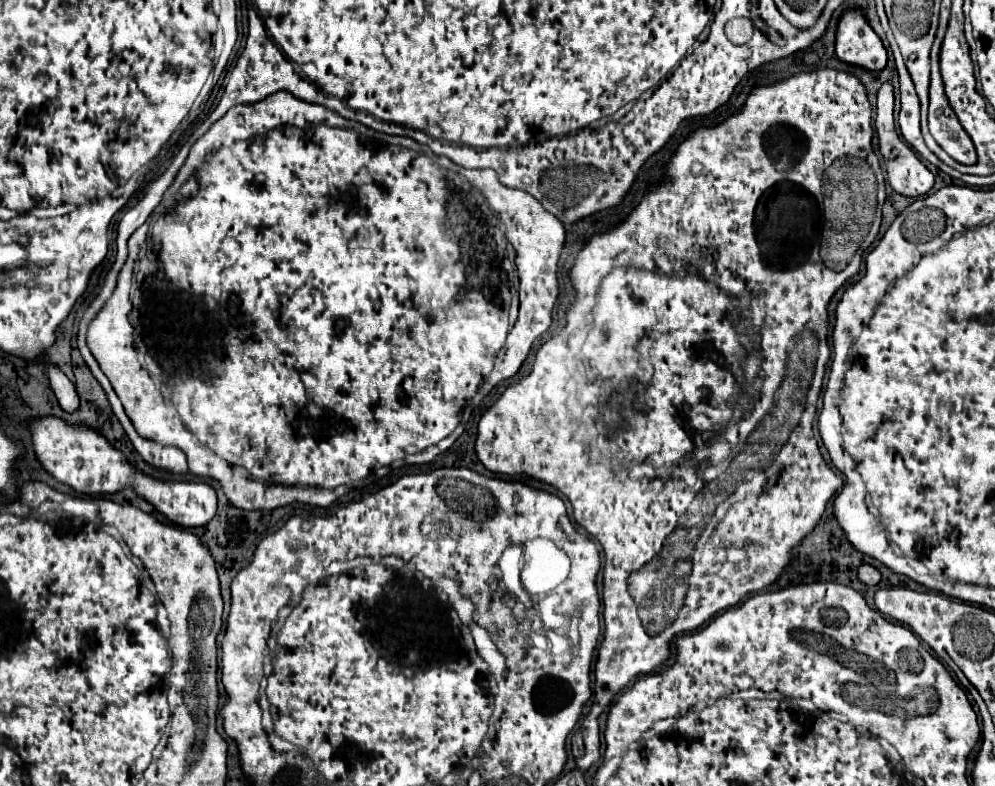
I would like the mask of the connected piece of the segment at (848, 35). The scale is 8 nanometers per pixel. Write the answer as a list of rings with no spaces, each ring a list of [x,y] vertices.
[[[860,8],[844,10],[836,32],[836,54],[848,64],[868,70],[886,66],[886,48]]]

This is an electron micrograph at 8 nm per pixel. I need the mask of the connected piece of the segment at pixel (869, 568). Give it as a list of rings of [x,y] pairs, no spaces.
[[[862,564],[858,568],[858,578],[860,578],[860,582],[872,586],[872,584],[878,584],[880,582],[880,572],[872,564]]]

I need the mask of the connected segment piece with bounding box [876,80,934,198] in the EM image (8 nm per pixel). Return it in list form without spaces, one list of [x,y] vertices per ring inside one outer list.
[[[886,80],[880,90],[878,90],[878,102],[876,102],[876,132],[880,138],[880,152],[884,156],[886,162],[886,172],[888,172],[888,182],[890,186],[904,196],[912,196],[912,198],[920,198],[924,194],[928,194],[934,186],[934,174],[918,160],[918,156],[912,152],[912,148],[908,144],[904,144],[896,132],[894,126],[894,88],[890,84],[890,80]]]

